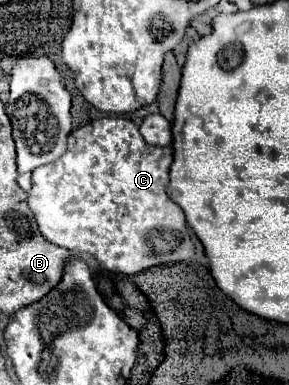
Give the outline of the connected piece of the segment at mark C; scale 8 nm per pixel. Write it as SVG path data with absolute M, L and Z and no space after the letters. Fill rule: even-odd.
M102 117L72 131L68 153L32 173L28 205L36 217L38 229L50 243L70 251L90 253L112 273L136 275L154 265L188 261L194 255L194 243L188 235L186 217L166 193L170 163L172 147L144 143L138 127L126 117Z

